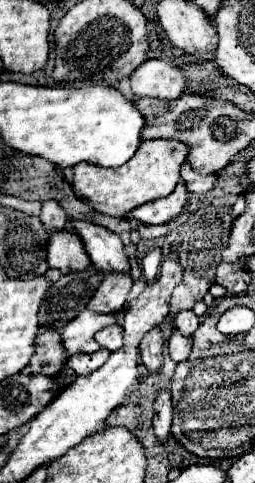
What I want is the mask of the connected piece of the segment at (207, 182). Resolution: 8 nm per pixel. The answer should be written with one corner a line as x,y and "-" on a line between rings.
187,162
181,166
181,180
185,182
187,190
195,192
195,194
203,194
203,192
215,188
215,184
217,184
217,176
215,174
203,176
203,174
195,172
191,166
187,166

